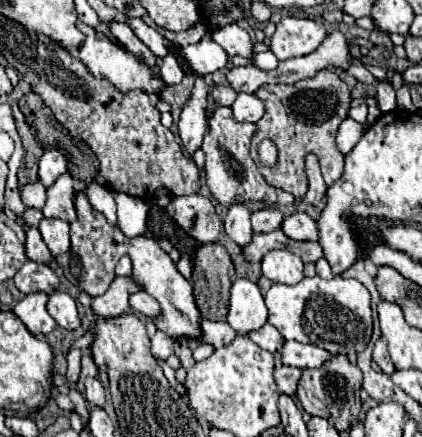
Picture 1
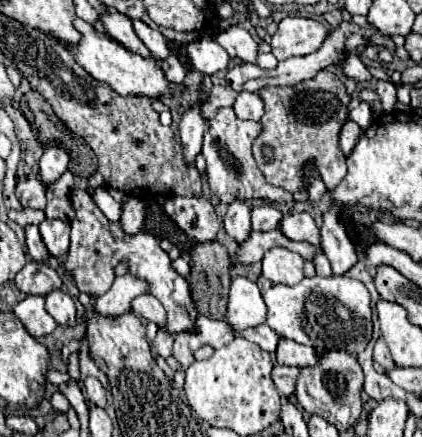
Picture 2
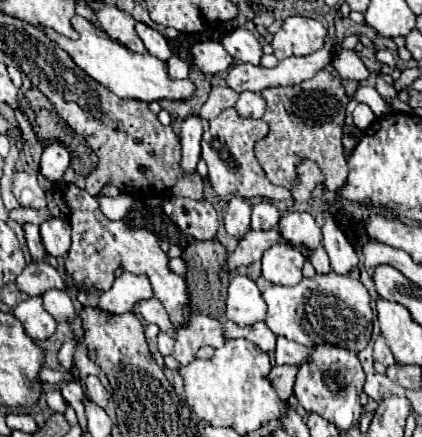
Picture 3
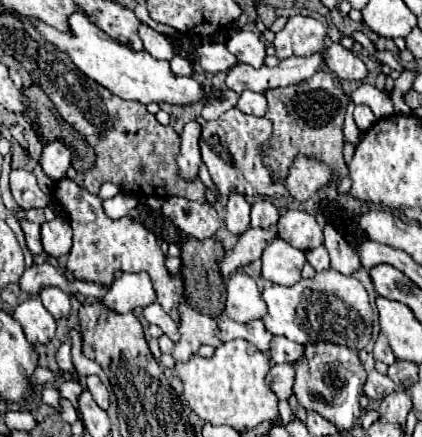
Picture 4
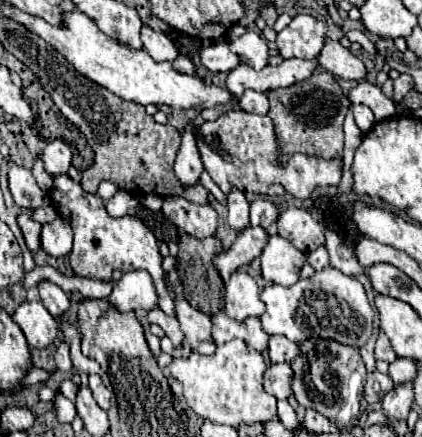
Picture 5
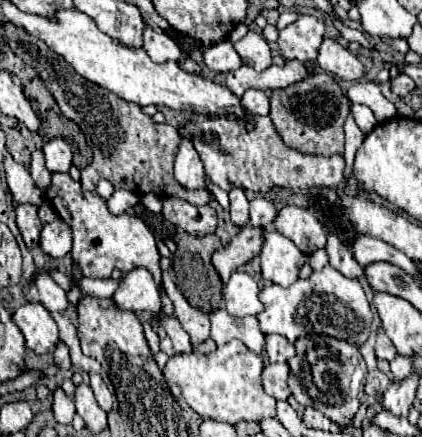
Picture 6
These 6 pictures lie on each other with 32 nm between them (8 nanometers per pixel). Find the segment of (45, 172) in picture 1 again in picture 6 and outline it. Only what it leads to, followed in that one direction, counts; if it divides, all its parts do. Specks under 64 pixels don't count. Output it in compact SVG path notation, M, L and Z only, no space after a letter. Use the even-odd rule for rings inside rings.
M50 138L44 144L44 156L50 172L68 172L72 166L72 150L64 138Z

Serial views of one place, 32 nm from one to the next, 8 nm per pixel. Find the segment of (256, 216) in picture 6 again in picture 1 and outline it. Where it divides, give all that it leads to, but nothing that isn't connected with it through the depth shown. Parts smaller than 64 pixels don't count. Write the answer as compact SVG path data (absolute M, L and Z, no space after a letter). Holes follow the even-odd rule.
M260 208L252 212L252 228L254 232L272 232L282 224L282 212L276 208Z

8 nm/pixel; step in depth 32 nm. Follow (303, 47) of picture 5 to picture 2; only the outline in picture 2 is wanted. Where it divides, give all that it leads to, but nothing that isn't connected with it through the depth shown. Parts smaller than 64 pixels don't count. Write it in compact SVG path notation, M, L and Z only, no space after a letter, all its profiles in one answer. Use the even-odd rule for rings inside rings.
M284 18L278 24L278 32L272 36L272 54L278 60L286 60L292 56L306 56L316 52L328 30L322 22L312 18Z

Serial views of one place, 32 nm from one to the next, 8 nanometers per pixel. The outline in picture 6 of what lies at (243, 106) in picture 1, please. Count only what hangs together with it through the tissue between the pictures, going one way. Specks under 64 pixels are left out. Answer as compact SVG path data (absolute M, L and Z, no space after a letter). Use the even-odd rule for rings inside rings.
M248 90L242 96L242 104L252 114L258 114L258 116L268 116L270 114L270 98L264 90Z

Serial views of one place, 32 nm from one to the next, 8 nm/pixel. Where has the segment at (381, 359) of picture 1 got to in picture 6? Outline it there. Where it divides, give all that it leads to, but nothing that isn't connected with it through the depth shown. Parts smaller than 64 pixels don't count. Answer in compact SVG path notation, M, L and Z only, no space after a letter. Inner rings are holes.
M378 328L378 334L376 334L376 356L384 358L384 360L392 360L396 354L398 352L396 352L392 340L386 336L386 332L382 328Z

